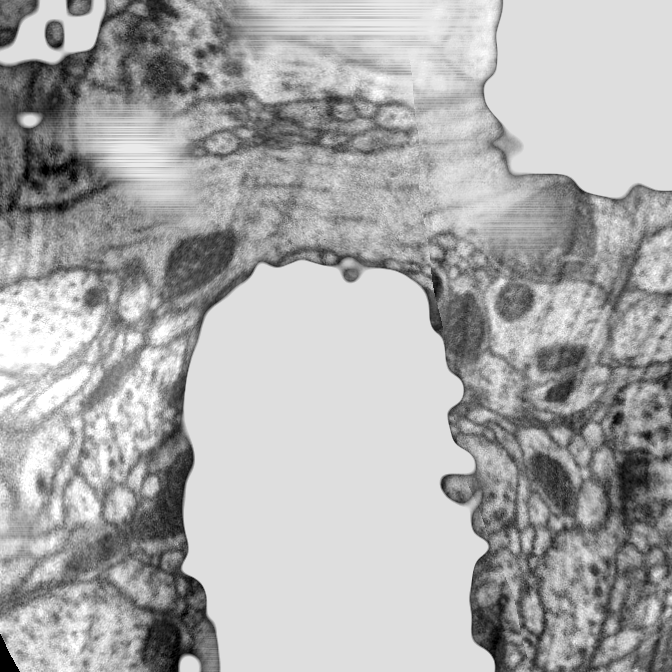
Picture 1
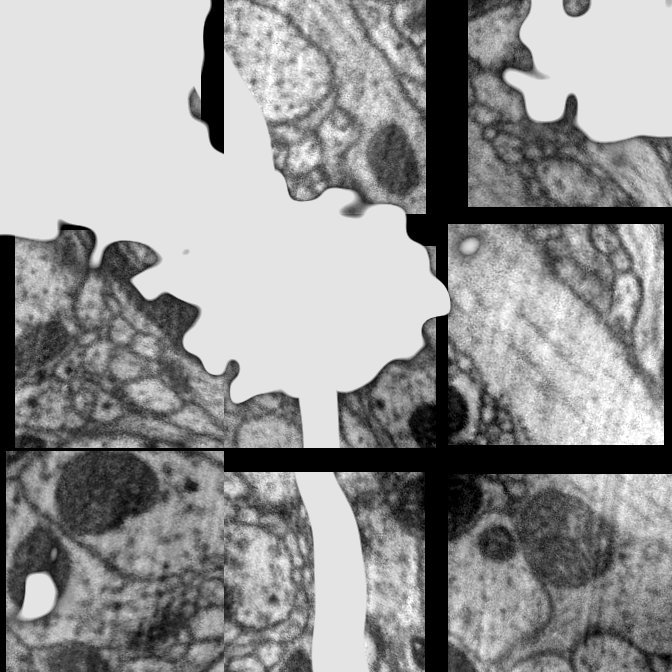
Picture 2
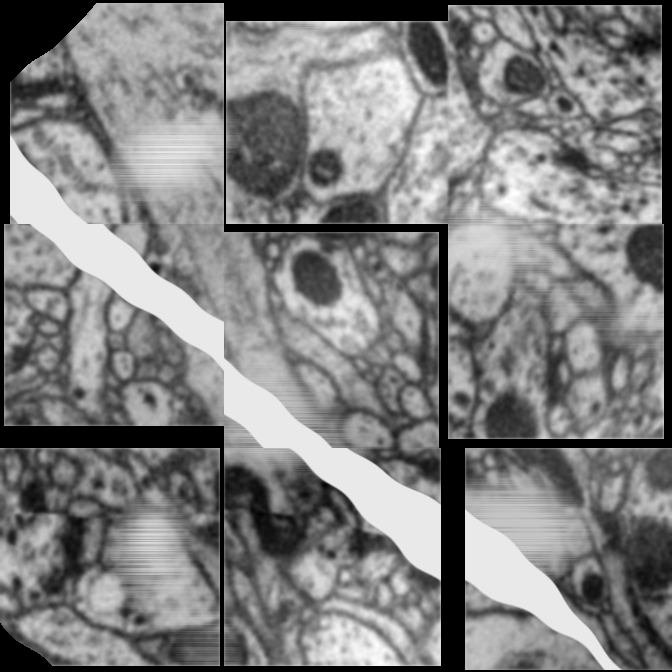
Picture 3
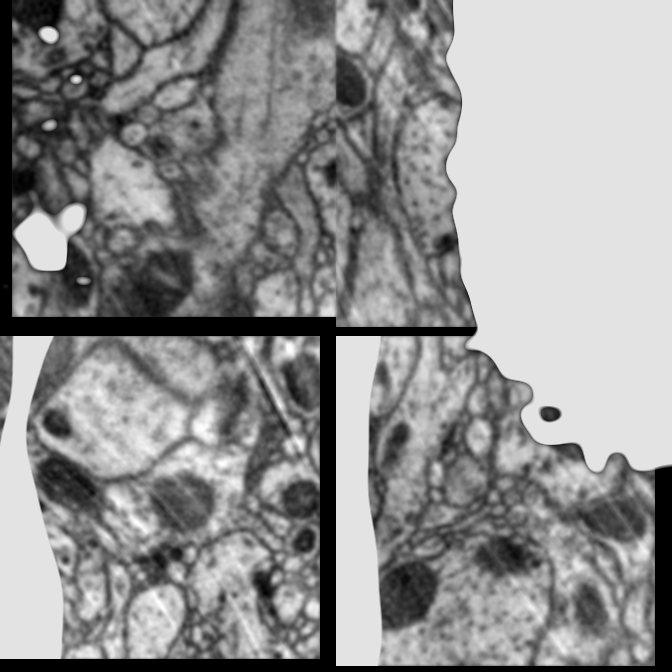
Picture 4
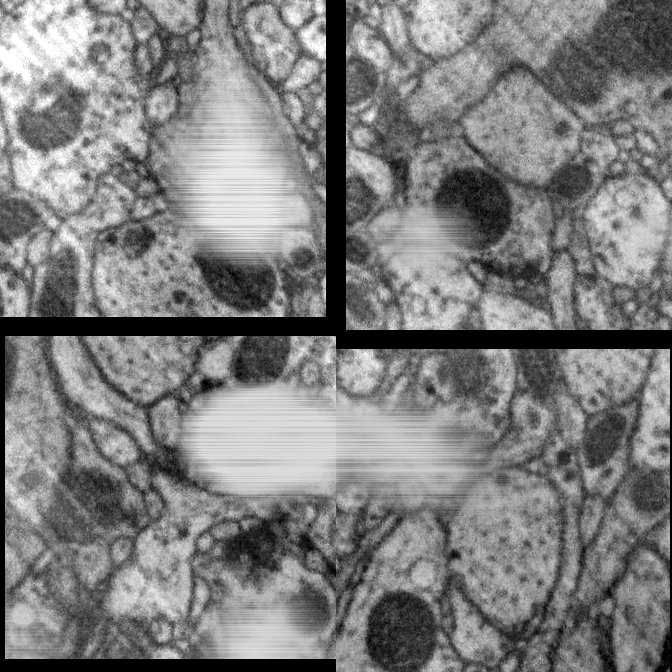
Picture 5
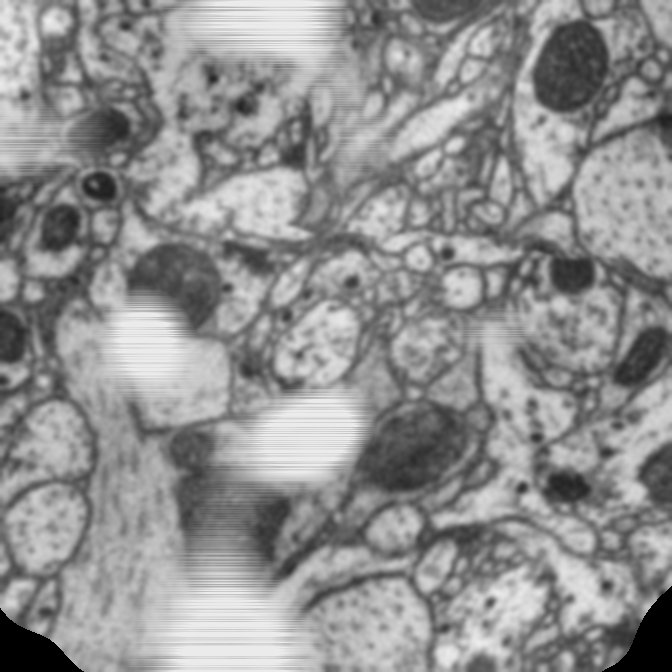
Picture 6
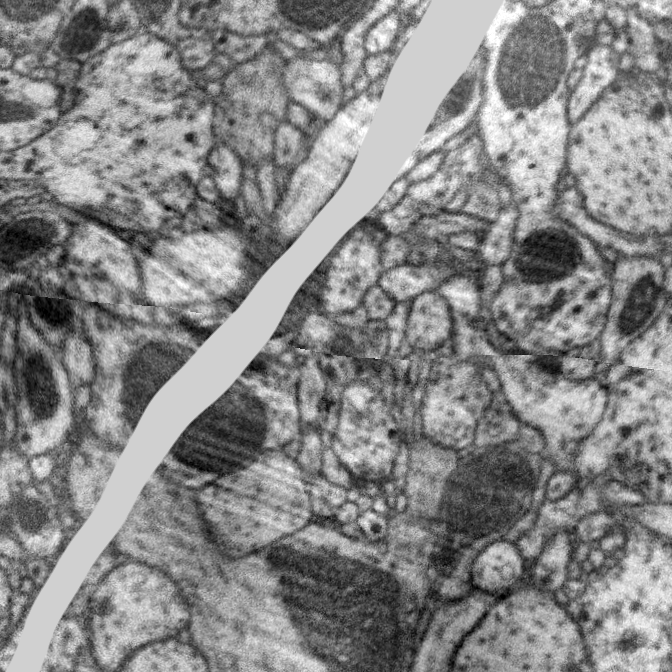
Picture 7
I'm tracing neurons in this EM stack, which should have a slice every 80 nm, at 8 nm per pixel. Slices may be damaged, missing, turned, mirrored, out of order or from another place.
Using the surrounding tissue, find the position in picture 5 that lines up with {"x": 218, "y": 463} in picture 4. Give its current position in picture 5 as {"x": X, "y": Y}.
{"x": 435, "y": 165}

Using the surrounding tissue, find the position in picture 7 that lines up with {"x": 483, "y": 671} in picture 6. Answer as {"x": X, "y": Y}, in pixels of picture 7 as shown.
{"x": 639, "y": 662}

